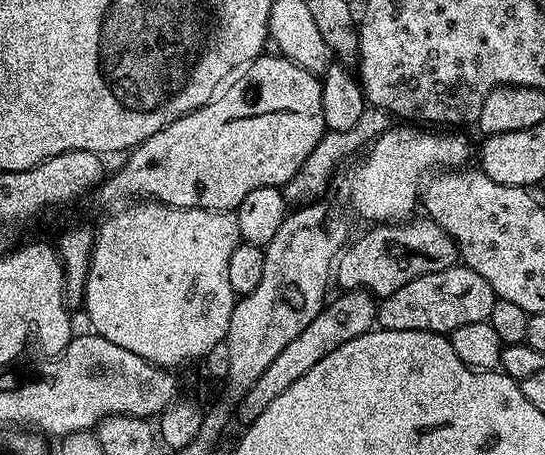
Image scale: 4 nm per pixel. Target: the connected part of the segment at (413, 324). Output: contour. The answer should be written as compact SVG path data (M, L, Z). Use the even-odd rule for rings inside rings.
M453 266L434 274L422 274L414 278L414 282L406 282L402 290L394 290L394 294L383 297L376 309L376 324L386 330L422 330L450 334L458 330L458 326L488 321L497 298L490 282L486 282L482 274L463 266Z

